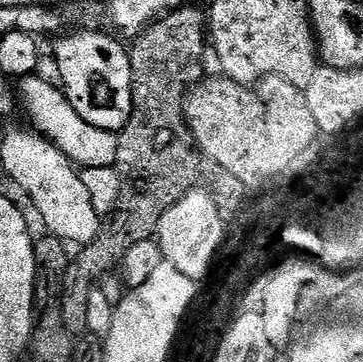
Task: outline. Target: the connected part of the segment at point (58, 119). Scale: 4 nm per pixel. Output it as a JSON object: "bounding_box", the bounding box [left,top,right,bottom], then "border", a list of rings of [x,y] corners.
{"bounding_box":[27,92,118,169],"border":[[[63,92],[39,93],[36,97],[29,98],[27,117],[31,120],[30,128],[56,145],[76,166],[83,169],[114,166],[117,159],[118,132],[93,127],[93,123],[85,123],[85,119],[81,119],[81,115],[73,111]]]}

